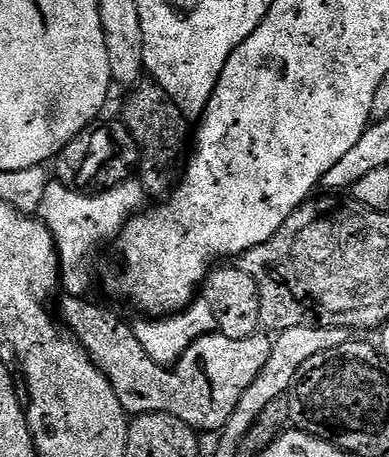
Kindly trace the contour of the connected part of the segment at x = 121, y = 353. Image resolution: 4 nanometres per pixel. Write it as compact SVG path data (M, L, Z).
M70 294L60 295L58 315L71 335L80 341L83 349L90 354L92 362L109 378L128 417L169 414L188 424L190 428L195 429L196 433L218 432L223 429L225 422L229 422L229 418L233 418L233 412L237 410L237 404L244 397L245 390L249 390L249 386L256 381L257 376L264 369L265 362L269 362L273 343L270 335L256 334L249 338L225 338L222 332L216 330L210 336L202 336L197 342L193 342L193 346L189 346L189 350L174 366L158 364L153 362L153 358L149 358L149 354L145 354L145 346L137 342L137 334L130 323L126 324L117 313L110 312L109 309L102 308L101 305L87 299Z

